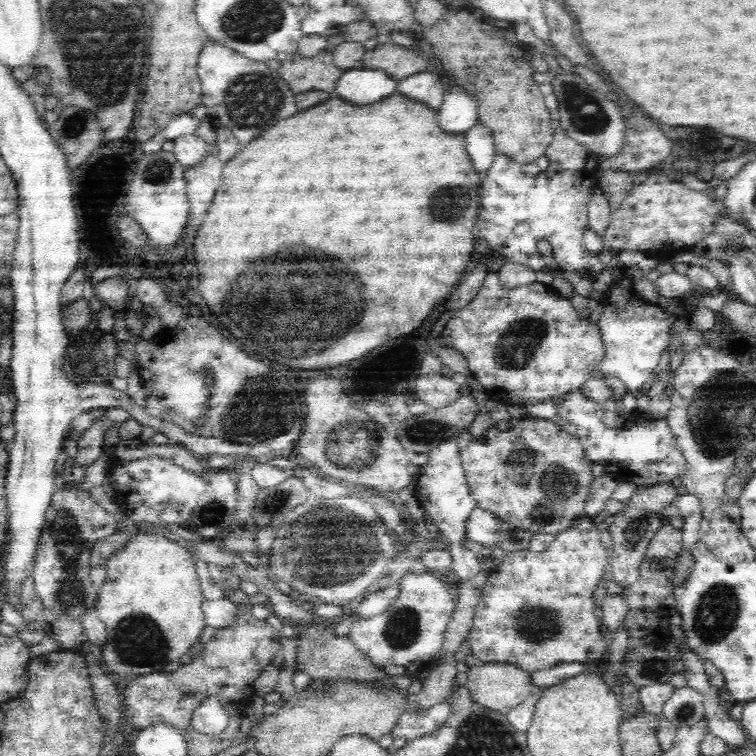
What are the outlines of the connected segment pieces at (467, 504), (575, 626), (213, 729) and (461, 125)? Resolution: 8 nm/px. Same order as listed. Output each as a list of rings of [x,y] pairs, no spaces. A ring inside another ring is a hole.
[[[455,438],[444,440],[436,445],[436,448],[432,448],[428,462],[416,475],[417,489],[414,496],[424,508],[427,518],[438,526],[441,536],[448,541],[448,553],[452,555],[452,570],[456,578],[460,578],[459,582],[468,582],[468,578],[480,572],[481,566],[476,553],[463,545],[463,540],[466,539],[466,519],[477,506],[475,500],[472,500],[473,496],[468,492],[468,485],[464,484],[466,477],[459,455],[460,450]]]
[[[580,517],[574,526],[568,527],[566,530],[559,532],[552,540],[551,545],[539,552],[538,554],[530,552],[528,549],[515,550],[505,554],[502,562],[487,576],[486,584],[482,589],[482,596],[478,602],[478,608],[474,612],[473,624],[468,635],[468,644],[472,647],[472,655],[478,659],[480,663],[497,663],[497,664],[514,664],[516,667],[523,669],[525,672],[532,673],[544,669],[555,668],[560,663],[584,663],[594,660],[601,660],[601,655],[608,650],[606,638],[608,634],[602,628],[601,620],[595,617],[595,605],[593,604],[594,591],[598,588],[598,584],[609,578],[610,555],[606,551],[604,544],[600,541],[600,530],[597,529],[599,519],[594,517]],[[538,632],[542,632],[544,636],[550,634],[550,638],[538,638]]]
[[[216,697],[206,698],[196,708],[191,718],[191,725],[200,734],[214,736],[224,732],[228,724],[228,715]]]
[[[449,85],[437,110],[439,126],[450,134],[465,134],[478,122],[477,108],[478,101],[472,93]]]

